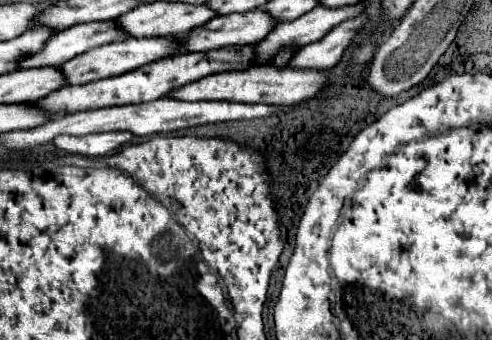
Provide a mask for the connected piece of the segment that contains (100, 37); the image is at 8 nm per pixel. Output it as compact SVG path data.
M112 20L76 24L74 28L68 28L68 30L62 30L58 34L50 36L50 40L46 40L42 50L38 50L34 56L26 56L18 68L26 70L26 68L58 66L64 60L72 60L74 56L78 56L90 48L104 46L104 44L110 44L110 42L116 42L122 38L126 38L124 32L118 30Z

